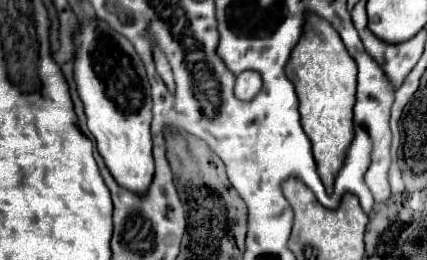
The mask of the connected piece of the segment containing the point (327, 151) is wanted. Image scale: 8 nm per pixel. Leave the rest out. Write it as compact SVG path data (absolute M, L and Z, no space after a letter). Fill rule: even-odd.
M311 16L305 24L305 34L299 46L293 50L293 56L287 62L285 70L299 98L301 126L313 144L317 172L321 176L323 186L331 194L335 176L339 174L339 168L343 168L347 144L355 138L353 106L357 92L357 64L345 50L333 26L317 16Z

